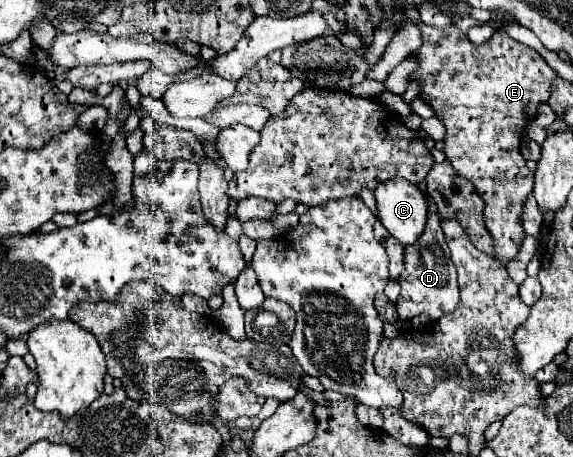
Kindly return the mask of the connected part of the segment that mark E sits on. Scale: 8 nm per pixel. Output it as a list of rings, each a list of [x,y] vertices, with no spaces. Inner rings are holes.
[[[419,24],[423,34],[423,44],[419,48],[419,64],[421,68],[415,72],[415,80],[421,82],[421,98],[433,108],[435,116],[445,124],[447,136],[445,136],[445,156],[453,164],[453,168],[469,178],[477,194],[485,202],[483,218],[489,234],[493,236],[493,256],[503,266],[507,266],[511,260],[517,258],[525,230],[523,230],[523,206],[527,196],[533,190],[533,172],[525,166],[523,156],[519,154],[521,138],[515,134],[515,128],[523,128],[527,122],[535,118],[537,106],[549,100],[551,94],[551,82],[557,76],[555,70],[543,60],[539,52],[533,48],[513,40],[507,32],[499,30],[491,36],[491,40],[483,46],[473,46],[459,28],[451,26],[445,32],[439,28],[431,28],[425,24]]]

